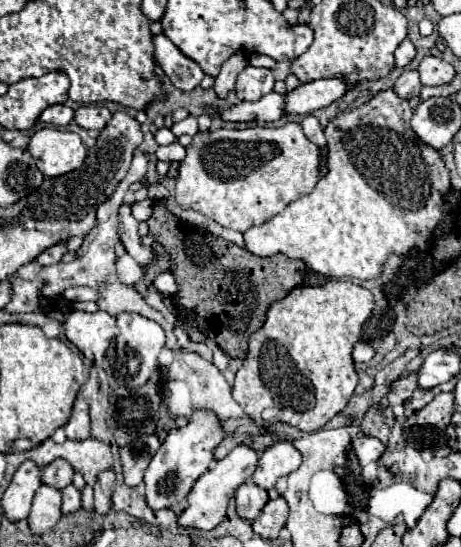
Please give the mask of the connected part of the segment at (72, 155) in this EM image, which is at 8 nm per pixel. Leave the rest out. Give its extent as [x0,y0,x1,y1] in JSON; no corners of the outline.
[28,128,86,176]

